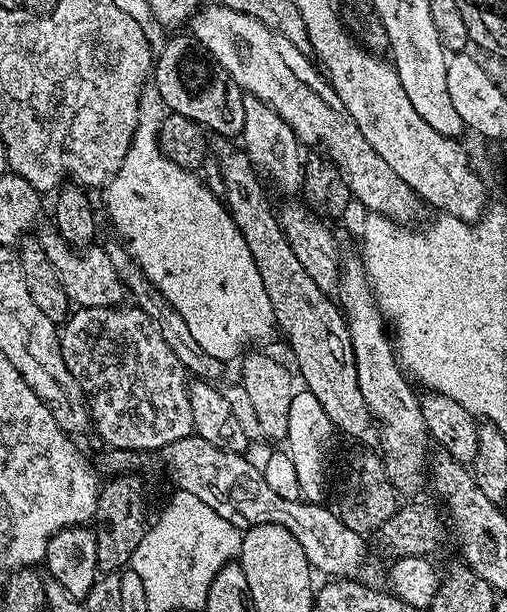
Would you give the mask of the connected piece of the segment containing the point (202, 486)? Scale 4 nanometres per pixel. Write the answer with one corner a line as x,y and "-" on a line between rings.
193,434
180,438
161,448
162,464
180,492
196,494
204,506
212,506
224,522
232,522
239,530
247,530
258,524
275,523
286,527
303,547
304,554
315,573
323,572
326,578
355,580
370,588
379,587
384,580
384,564
370,553
363,533
348,530
337,511
326,509
325,503
312,504
301,499
280,498
264,478
261,467
253,464
241,452
226,452
220,446
212,446
204,438

